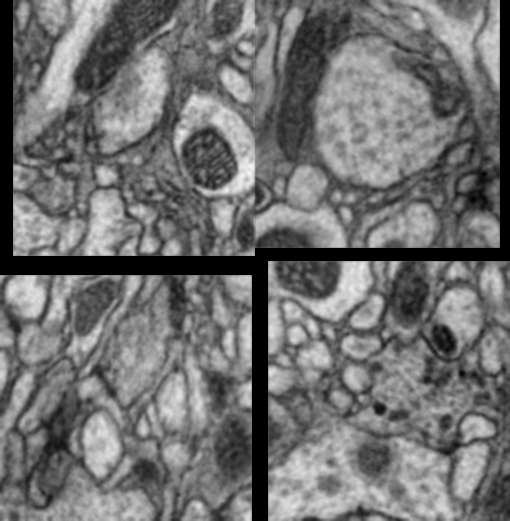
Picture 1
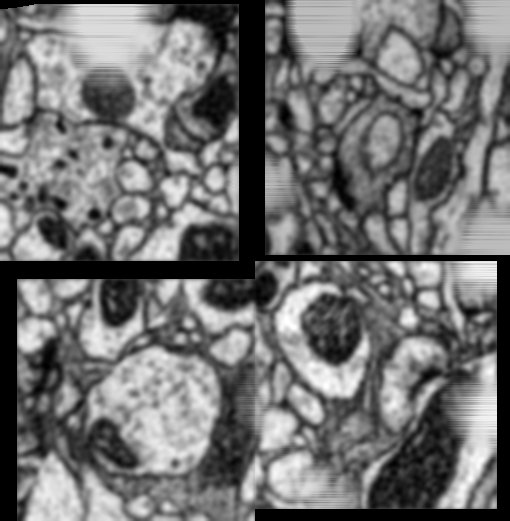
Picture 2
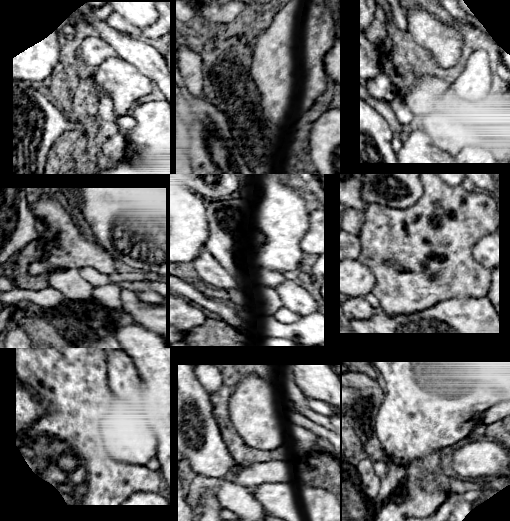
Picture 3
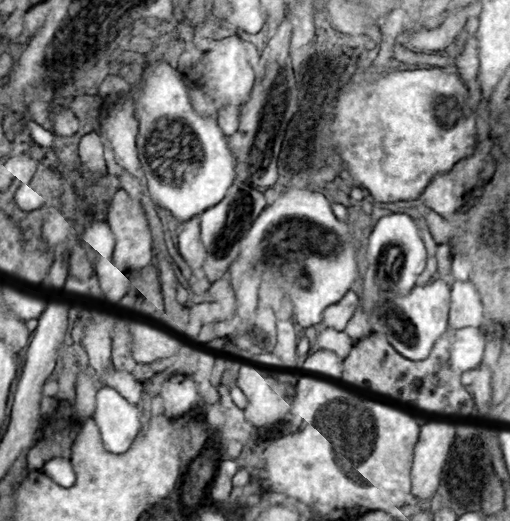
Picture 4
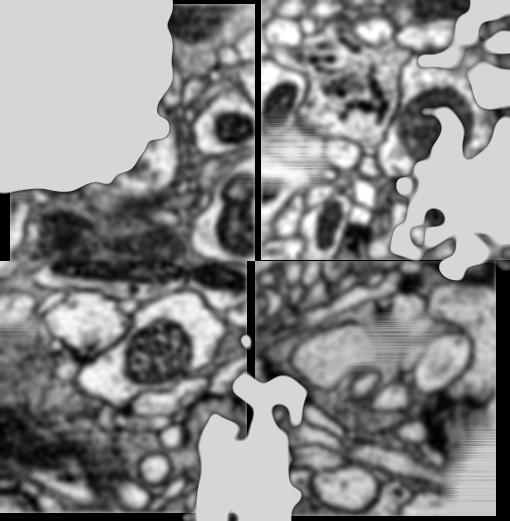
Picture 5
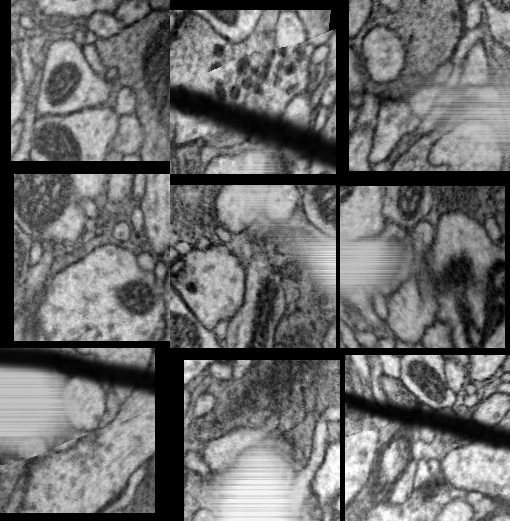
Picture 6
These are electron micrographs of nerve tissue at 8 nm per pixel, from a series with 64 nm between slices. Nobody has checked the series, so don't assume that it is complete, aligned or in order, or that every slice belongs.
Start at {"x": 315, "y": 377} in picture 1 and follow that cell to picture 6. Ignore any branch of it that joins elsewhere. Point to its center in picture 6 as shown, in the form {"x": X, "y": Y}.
{"x": 456, "y": 378}

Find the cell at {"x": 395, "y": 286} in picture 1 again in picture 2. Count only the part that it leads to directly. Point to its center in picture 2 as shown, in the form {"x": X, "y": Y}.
{"x": 115, "y": 314}

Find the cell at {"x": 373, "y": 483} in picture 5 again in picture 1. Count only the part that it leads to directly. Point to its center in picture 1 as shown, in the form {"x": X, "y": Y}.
{"x": 27, "y": 297}

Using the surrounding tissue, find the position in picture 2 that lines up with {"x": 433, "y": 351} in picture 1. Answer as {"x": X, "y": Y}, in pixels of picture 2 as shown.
{"x": 59, "y": 215}

